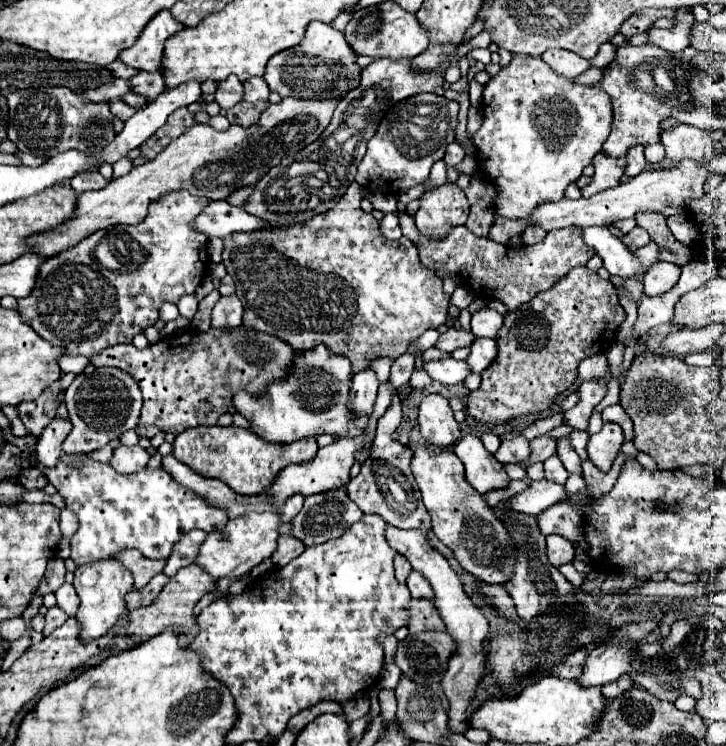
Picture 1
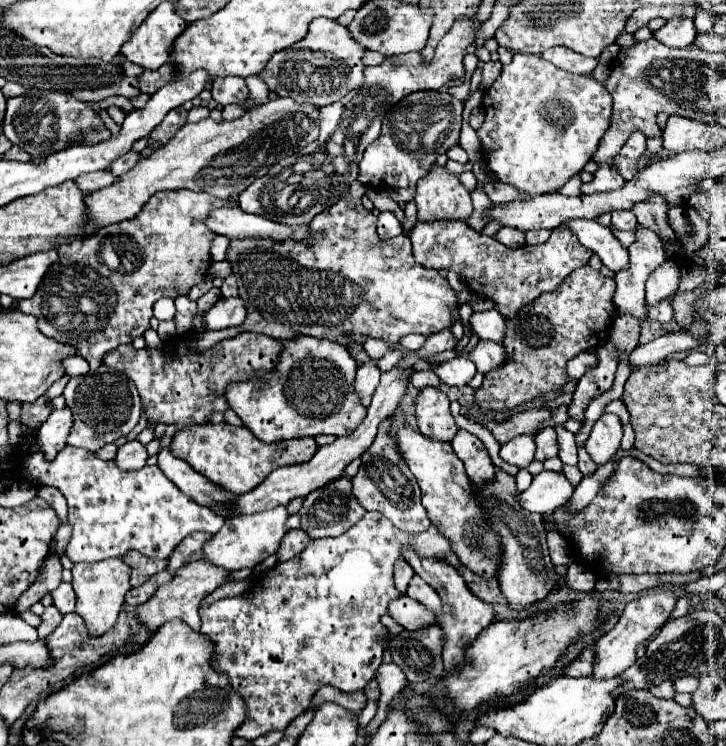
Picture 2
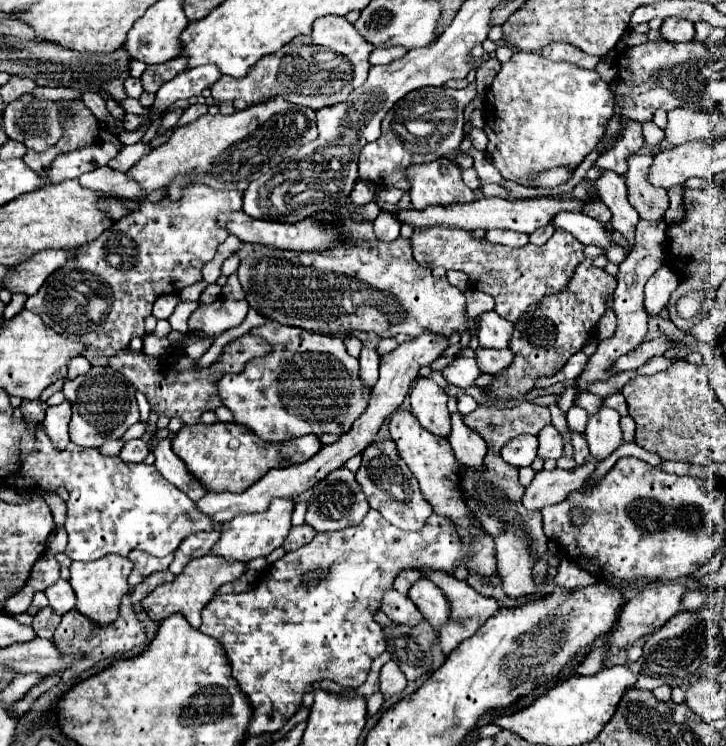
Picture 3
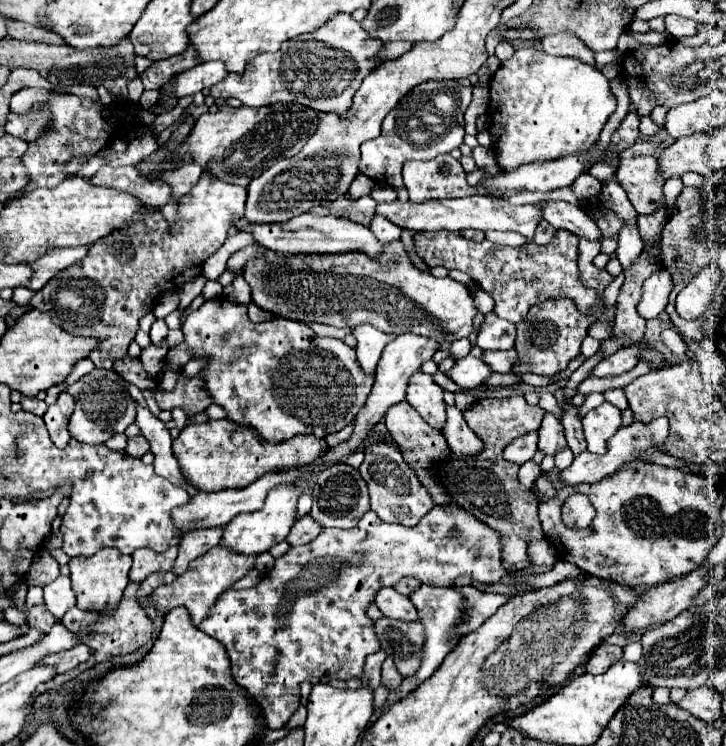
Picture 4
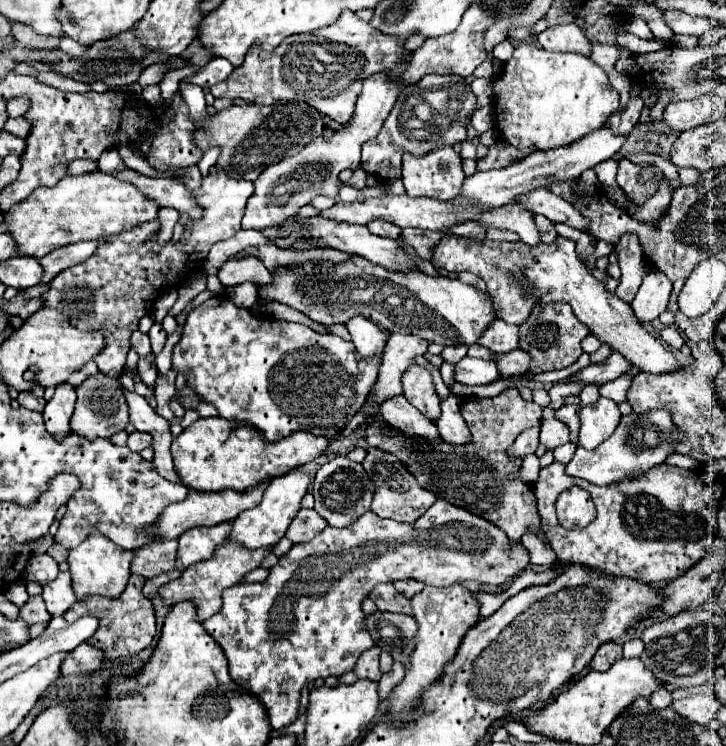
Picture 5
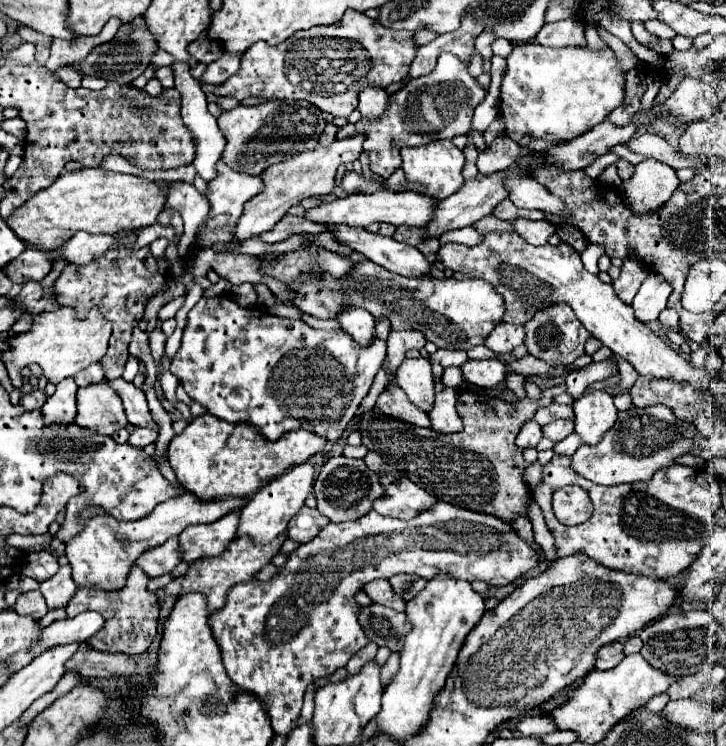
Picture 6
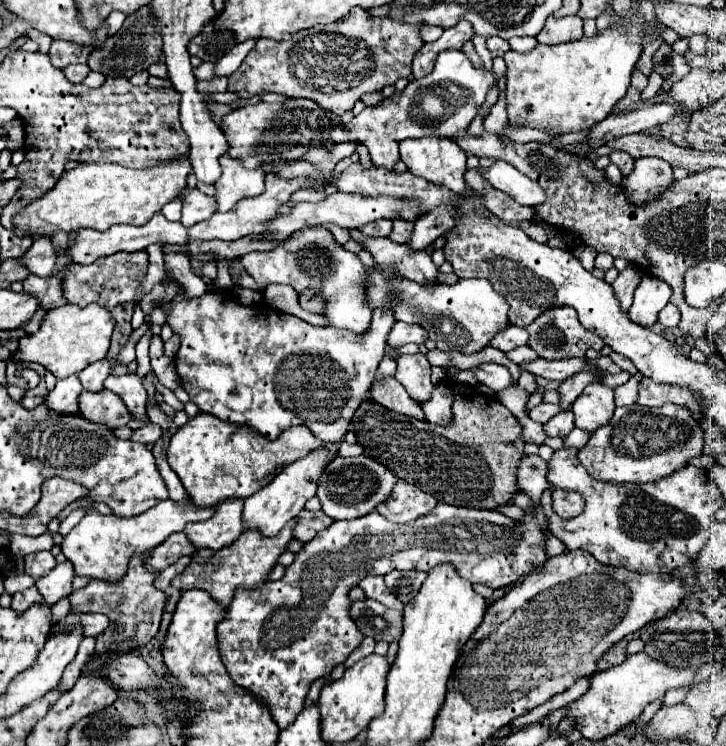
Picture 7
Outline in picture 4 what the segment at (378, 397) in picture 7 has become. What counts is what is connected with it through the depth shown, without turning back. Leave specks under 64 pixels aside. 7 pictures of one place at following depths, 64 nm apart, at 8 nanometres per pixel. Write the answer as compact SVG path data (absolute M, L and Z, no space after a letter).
M398 402L394 404L392 408L388 408L388 412L384 414L384 422L386 422L386 428L392 436L392 440L398 444L398 448L402 450L404 454L404 460L412 466L412 470L416 472L416 476L420 478L420 482L428 488L428 492L432 494L434 498L434 504L448 504L448 496L444 496L444 492L440 492L440 488L436 488L436 484L432 484L432 460L436 460L436 456L444 456L444 452L450 452L442 432L438 432L436 428L432 428L430 424L426 424L422 420L422 416L406 402Z

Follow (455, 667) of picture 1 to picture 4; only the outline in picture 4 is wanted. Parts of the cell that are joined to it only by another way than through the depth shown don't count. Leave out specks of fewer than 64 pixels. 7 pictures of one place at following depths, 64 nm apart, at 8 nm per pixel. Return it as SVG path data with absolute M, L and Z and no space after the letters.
M464 586L460 588L460 592L464 592L464 598L468 600L468 620L466 624L460 624L460 630L462 630L460 636L476 630L508 600L506 594L488 594L474 586Z

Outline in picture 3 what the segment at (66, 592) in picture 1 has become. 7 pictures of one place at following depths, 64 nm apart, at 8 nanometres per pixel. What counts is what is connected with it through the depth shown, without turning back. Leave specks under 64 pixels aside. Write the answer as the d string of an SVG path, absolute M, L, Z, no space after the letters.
M60 578L56 584L46 588L44 592L46 592L46 598L50 602L50 608L58 616L64 616L68 610L72 610L76 606L76 594L72 592L72 586L68 580Z

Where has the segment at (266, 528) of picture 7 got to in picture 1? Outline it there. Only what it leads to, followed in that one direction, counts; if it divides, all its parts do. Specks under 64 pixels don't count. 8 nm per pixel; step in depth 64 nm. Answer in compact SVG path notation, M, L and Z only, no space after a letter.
M262 512L262 514L244 514L238 516L234 520L228 520L228 524L218 530L208 534L208 538L202 542L200 552L196 562L200 566L204 566L204 570L218 578L224 576L242 576L246 572L250 572L256 564L260 564L262 560L270 558L276 550L278 544L278 526L280 526L280 514L278 512Z

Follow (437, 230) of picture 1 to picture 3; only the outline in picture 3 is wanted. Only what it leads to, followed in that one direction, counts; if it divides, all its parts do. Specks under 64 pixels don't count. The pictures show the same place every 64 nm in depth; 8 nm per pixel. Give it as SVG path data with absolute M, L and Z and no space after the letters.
M438 158L428 164L412 164L406 168L406 178L410 182L408 192L414 208L474 200L474 190L462 182L460 166L448 158Z

